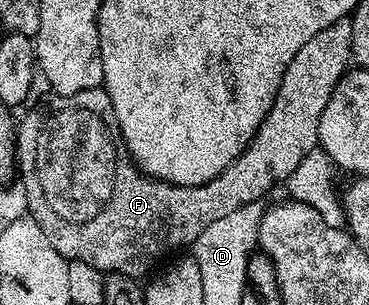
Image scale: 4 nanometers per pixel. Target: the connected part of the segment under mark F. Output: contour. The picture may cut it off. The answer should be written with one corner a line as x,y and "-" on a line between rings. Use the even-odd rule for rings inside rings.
345,18
334,22
330,26
326,26
326,30
318,30
318,34
314,34
314,38
310,38
310,42
306,42
306,46
302,46
302,50
298,50
298,54
294,54
294,58
290,58
290,66
286,66
286,70
282,74
282,86
278,86
278,94
274,98
274,106
270,106
270,114
266,114
266,118
262,122
262,126
258,126
258,130
254,134
254,138
248,144
245,152
241,152
238,159
230,166
226,166
226,170
222,170
222,174
218,174
218,178
214,178
205,184
198,186
178,186
171,184
165,180
155,180
152,176
147,176
144,172
136,167
132,161
132,155
128,153
128,147
124,145
124,139
120,133
118,122
114,118
114,106
110,102
108,93
103,87
91,88
90,90
82,90
82,94
70,94
69,96
49,95
47,98
33,103
29,112
24,117
19,117
18,127
16,130
16,163
18,165
18,180
26,194
26,202
28,203
27,215
34,218
34,222
38,222
38,226
42,226
42,234
46,234
46,238
50,238
50,246
54,246
54,250
58,250
58,254
62,254
65,260
77,260
78,262
86,262
86,266
94,266
98,271
111,274
117,272
123,276
143,277
143,272
155,262
159,256
167,254
171,248
184,248
195,244
198,234
202,234
202,230
206,230
206,226
210,226
210,222
214,222
218,218
231,214
232,211
238,210
247,204
254,204
263,201
264,195
275,186
276,183
287,181
289,176
294,174
294,170
298,170
298,162
302,162
302,158
306,158
306,154
317,151
320,135
318,134
318,122
322,118
322,110
328,105
328,100
332,97
332,92
336,88
336,83
340,81
341,76
349,71
352,59
352,21

